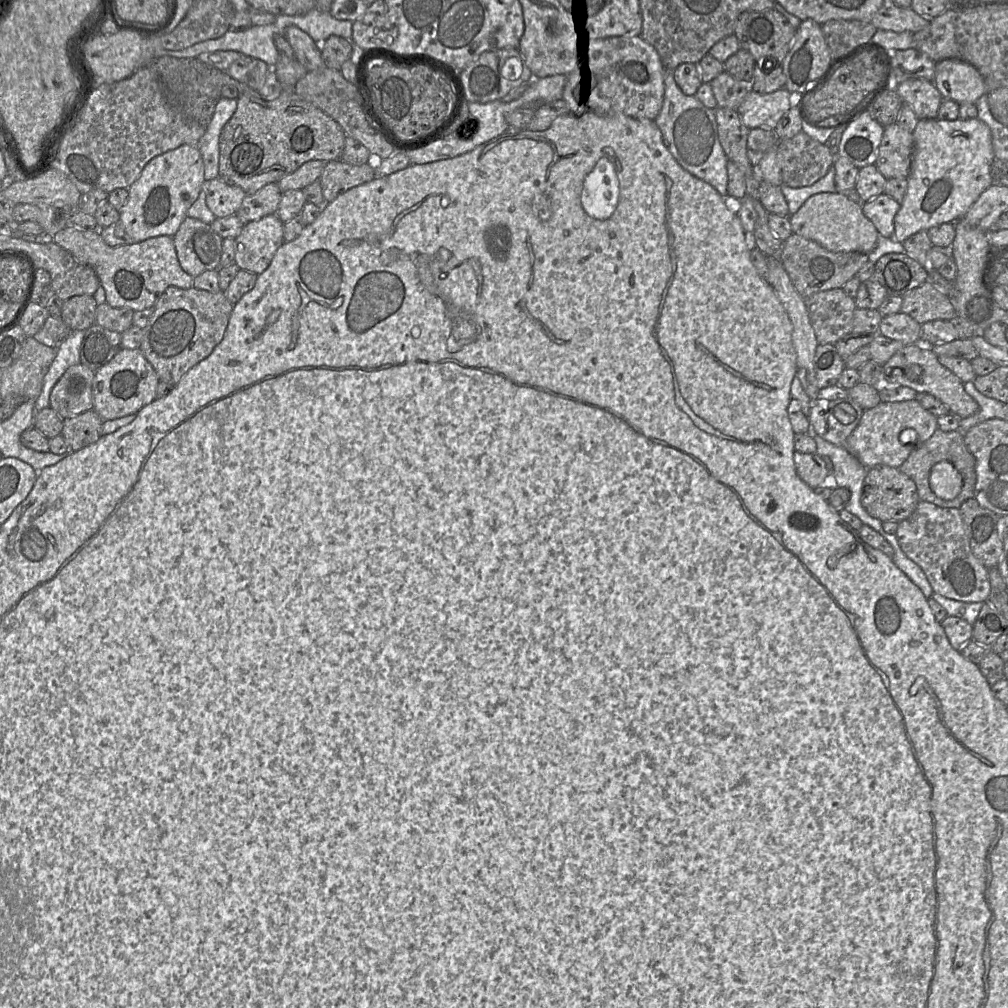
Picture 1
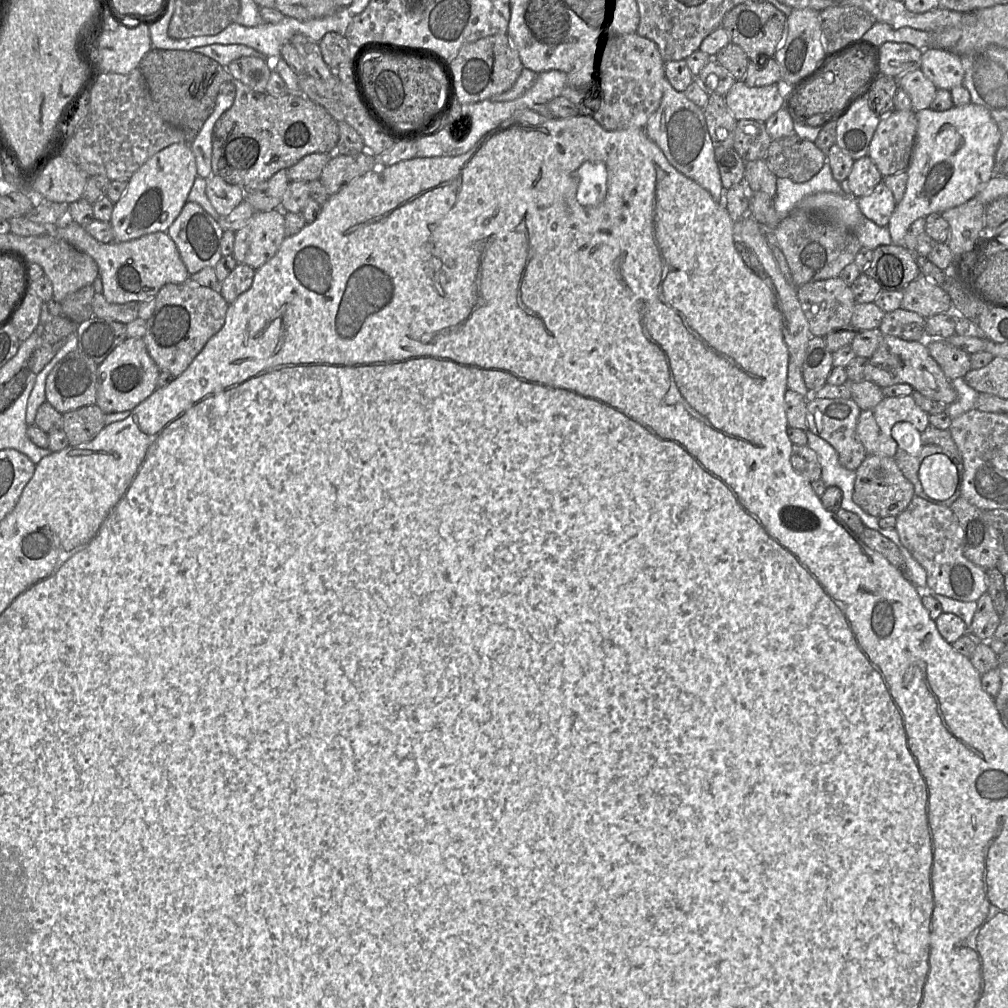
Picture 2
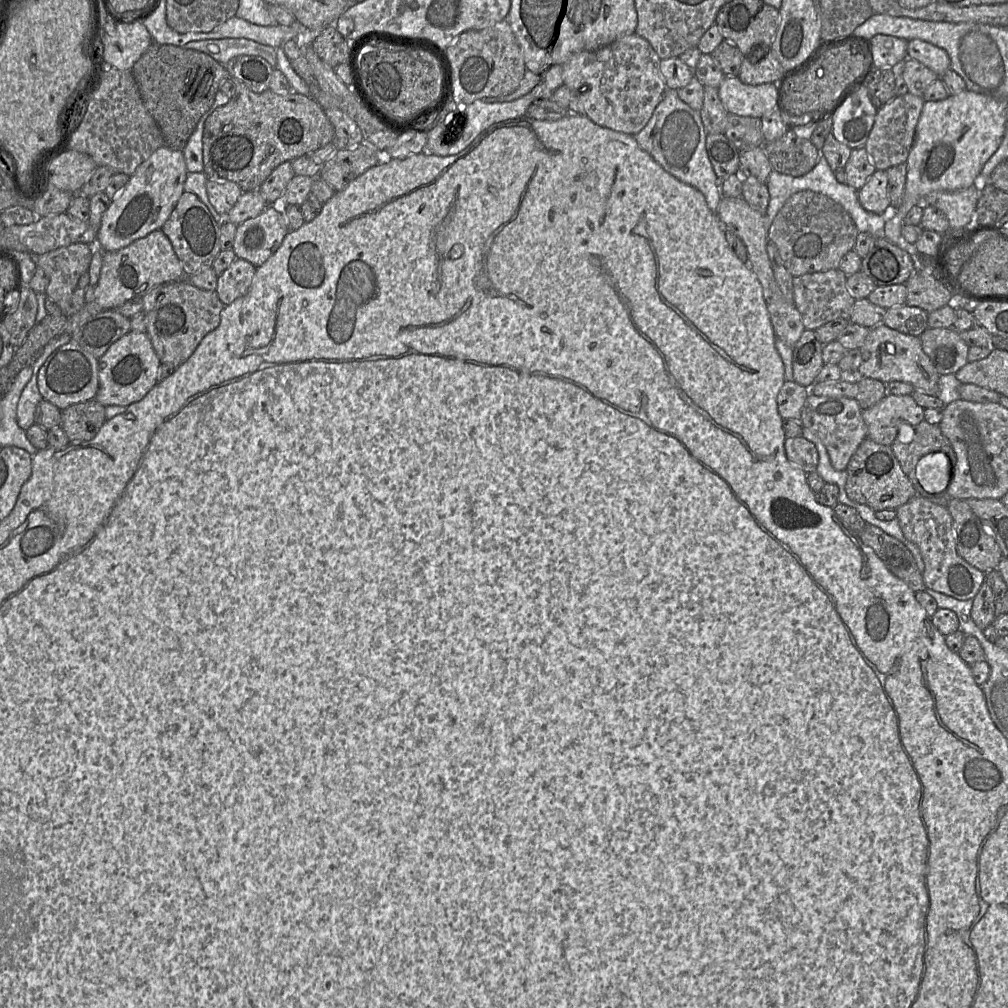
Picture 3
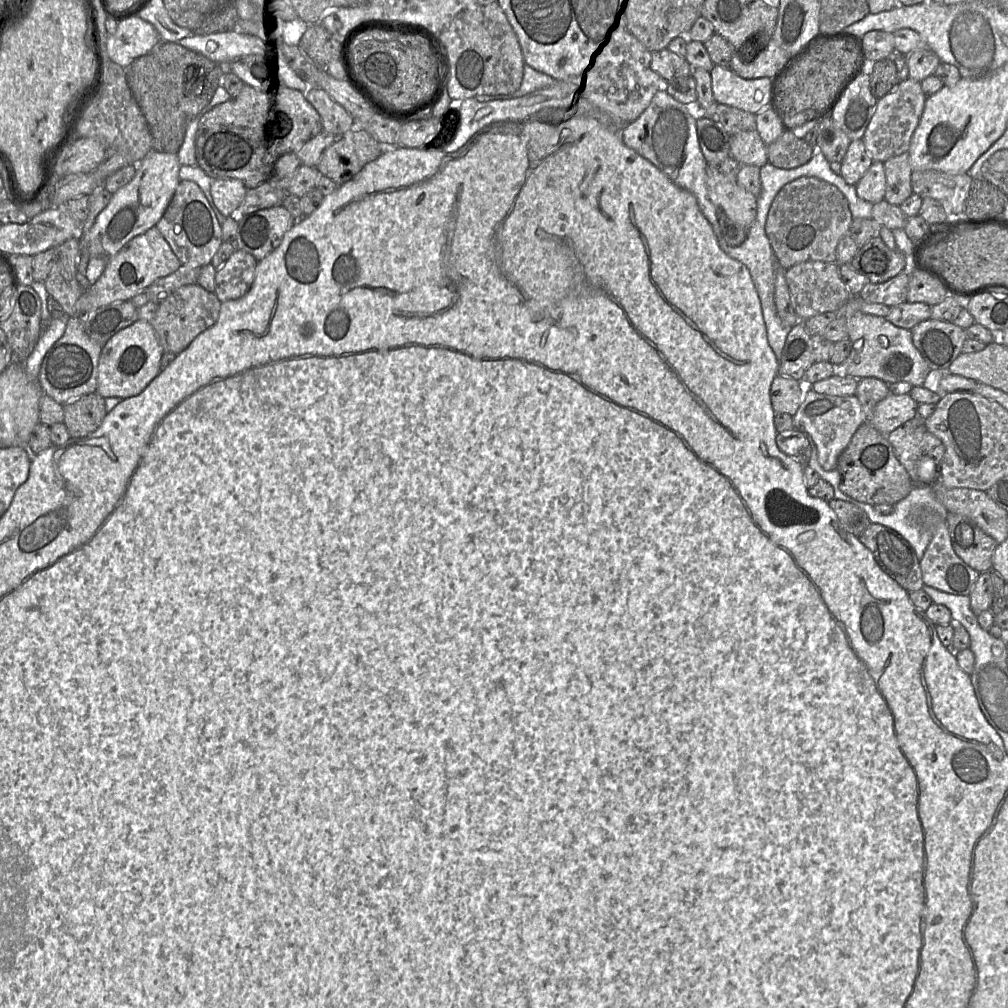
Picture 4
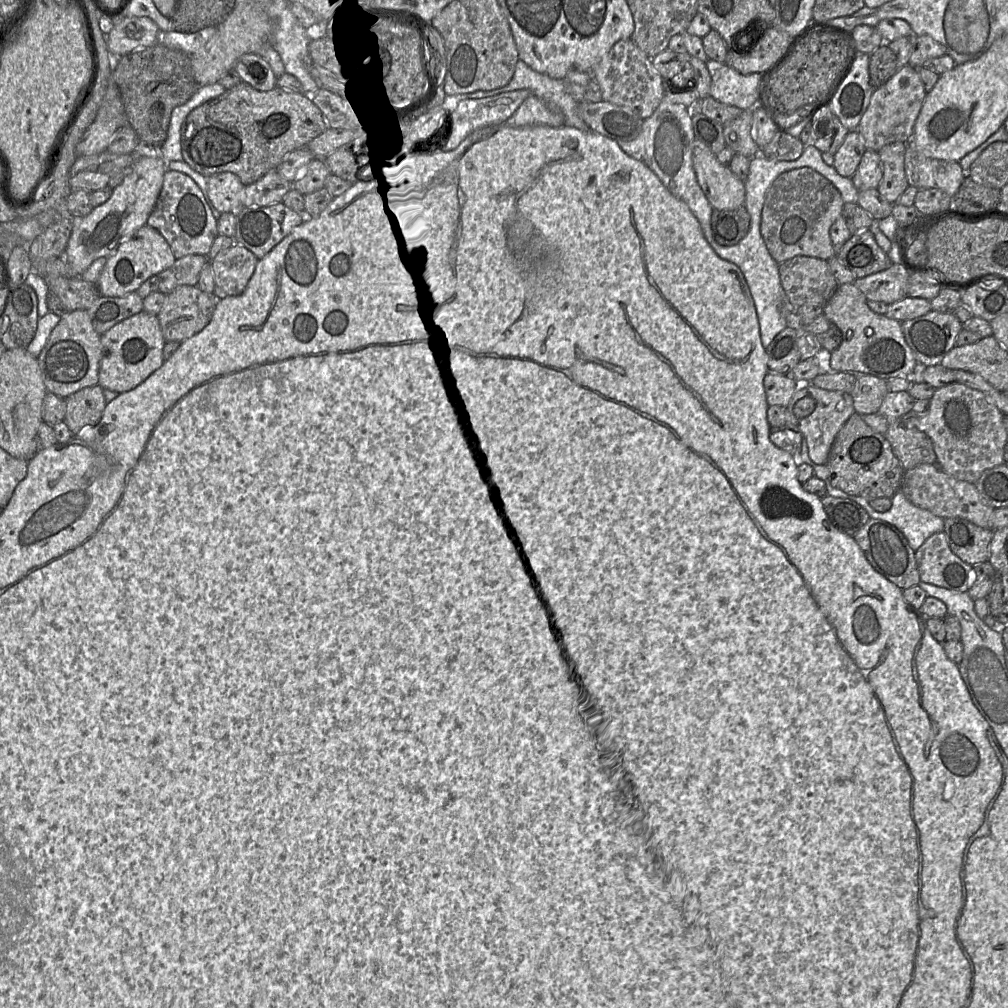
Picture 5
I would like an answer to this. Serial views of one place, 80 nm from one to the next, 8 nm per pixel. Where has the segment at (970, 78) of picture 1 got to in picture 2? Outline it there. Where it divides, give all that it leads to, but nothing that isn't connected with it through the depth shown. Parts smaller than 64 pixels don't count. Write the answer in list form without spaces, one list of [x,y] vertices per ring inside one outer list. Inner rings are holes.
[[[933,47],[923,49],[921,70],[938,89],[951,91],[963,85],[964,69],[960,56],[950,51]]]

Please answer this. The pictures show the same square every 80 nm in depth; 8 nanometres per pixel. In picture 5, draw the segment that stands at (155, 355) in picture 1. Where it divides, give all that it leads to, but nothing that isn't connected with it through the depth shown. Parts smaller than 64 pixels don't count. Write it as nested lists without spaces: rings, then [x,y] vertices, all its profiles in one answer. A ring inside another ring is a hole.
[[[179,286],[166,295],[157,314],[165,342],[182,342],[199,333],[210,321],[217,300],[198,286]]]

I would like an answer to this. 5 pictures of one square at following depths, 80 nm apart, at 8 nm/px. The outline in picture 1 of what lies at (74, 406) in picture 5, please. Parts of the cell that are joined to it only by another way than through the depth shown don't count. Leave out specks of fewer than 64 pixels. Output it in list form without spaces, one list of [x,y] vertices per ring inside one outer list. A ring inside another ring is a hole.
[[[94,409],[63,419],[61,435],[71,451],[94,444],[101,437],[103,420]]]

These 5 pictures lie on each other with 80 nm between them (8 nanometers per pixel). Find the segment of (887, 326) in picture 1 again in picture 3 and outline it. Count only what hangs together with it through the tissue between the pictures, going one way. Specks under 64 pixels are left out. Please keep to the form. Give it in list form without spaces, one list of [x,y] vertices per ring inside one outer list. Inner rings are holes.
[[[903,304],[887,309],[883,324],[901,333],[920,337],[928,328],[928,312]]]

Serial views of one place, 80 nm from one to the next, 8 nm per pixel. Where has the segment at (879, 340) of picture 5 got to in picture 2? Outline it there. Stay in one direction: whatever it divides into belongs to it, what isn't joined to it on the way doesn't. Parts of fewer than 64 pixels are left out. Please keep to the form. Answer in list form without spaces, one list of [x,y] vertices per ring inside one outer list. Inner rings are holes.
[[[884,335],[864,369],[865,380],[885,388],[894,384],[906,383],[923,395],[947,405],[957,399],[957,392],[951,380],[930,355],[926,341],[907,341],[891,335]]]

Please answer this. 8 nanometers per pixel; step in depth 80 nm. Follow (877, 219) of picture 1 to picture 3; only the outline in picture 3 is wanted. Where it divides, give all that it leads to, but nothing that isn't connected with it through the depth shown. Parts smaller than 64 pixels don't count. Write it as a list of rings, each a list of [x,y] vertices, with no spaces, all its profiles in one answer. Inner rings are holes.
[[[876,169],[866,184],[858,191],[858,199],[861,206],[868,212],[887,215],[891,206],[886,172]]]

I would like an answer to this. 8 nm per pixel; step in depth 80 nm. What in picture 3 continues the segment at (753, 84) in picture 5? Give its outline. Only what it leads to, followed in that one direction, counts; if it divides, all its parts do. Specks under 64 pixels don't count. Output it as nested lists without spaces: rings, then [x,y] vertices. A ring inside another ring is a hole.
[[[726,76],[717,90],[719,98],[728,113],[761,119],[774,109],[777,108],[779,110],[781,108],[780,89],[778,83],[748,85],[743,83],[738,77]]]

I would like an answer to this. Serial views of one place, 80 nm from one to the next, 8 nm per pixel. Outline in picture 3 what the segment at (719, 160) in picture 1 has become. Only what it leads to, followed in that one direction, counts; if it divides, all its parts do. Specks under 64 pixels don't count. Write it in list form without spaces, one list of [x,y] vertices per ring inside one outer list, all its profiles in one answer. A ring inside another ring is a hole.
[[[666,88],[647,125],[634,135],[639,146],[669,174],[699,190],[709,209],[717,213],[721,199],[721,182],[709,160],[706,150],[707,132],[700,112],[682,101],[675,89]]]

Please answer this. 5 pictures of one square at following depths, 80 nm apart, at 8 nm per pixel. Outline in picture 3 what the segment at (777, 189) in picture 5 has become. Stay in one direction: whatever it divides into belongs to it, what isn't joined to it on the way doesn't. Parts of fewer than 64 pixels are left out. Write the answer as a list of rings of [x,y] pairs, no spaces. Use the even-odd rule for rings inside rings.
[[[810,190],[793,194],[768,229],[769,240],[776,245],[792,277],[838,269],[842,257],[854,249],[858,233],[851,216],[839,203]]]

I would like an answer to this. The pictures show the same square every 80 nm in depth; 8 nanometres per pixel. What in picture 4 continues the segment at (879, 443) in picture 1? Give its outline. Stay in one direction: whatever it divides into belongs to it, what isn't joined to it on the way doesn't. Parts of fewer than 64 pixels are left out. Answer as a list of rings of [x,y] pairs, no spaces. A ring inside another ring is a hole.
[[[888,394],[878,402],[869,417],[872,426],[887,439],[889,434],[907,421],[919,416],[918,403],[910,394]]]

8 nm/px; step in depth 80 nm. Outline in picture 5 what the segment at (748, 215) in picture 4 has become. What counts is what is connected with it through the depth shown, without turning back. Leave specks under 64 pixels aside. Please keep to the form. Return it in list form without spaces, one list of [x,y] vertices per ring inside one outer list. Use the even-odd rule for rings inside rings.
[[[700,141],[694,142],[693,147],[693,167],[697,182],[703,190],[711,206],[718,210],[732,210],[745,206],[745,187],[741,181],[729,168],[720,163],[716,156]]]

